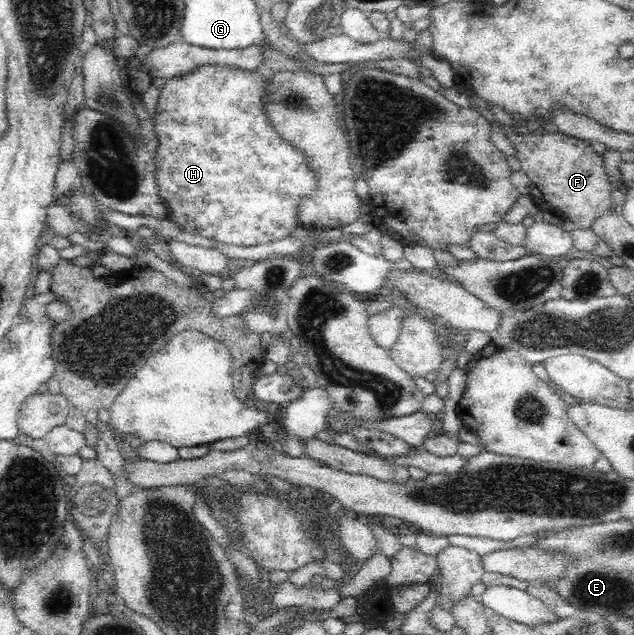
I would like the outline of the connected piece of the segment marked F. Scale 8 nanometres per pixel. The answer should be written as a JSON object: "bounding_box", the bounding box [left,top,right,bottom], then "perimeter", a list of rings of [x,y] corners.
{"bounding_box":[502,126,613,229],"perimeter":[[[515,126],[504,127],[502,131],[515,150],[521,170],[530,179],[541,209],[552,211],[563,220],[569,219],[581,229],[589,229],[598,217],[608,213],[613,187],[604,158],[591,145],[559,131],[523,134],[518,133]]]}

